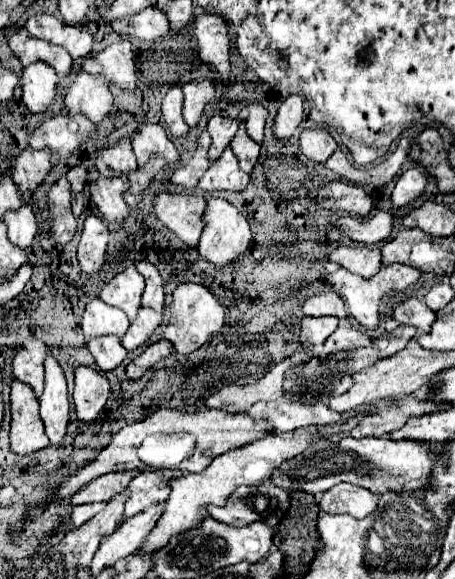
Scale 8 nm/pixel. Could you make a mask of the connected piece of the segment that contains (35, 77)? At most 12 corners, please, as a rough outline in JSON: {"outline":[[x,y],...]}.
{"outline":[[46,63],[22,75],[22,103],[44,113],[58,89],[58,75]]}

